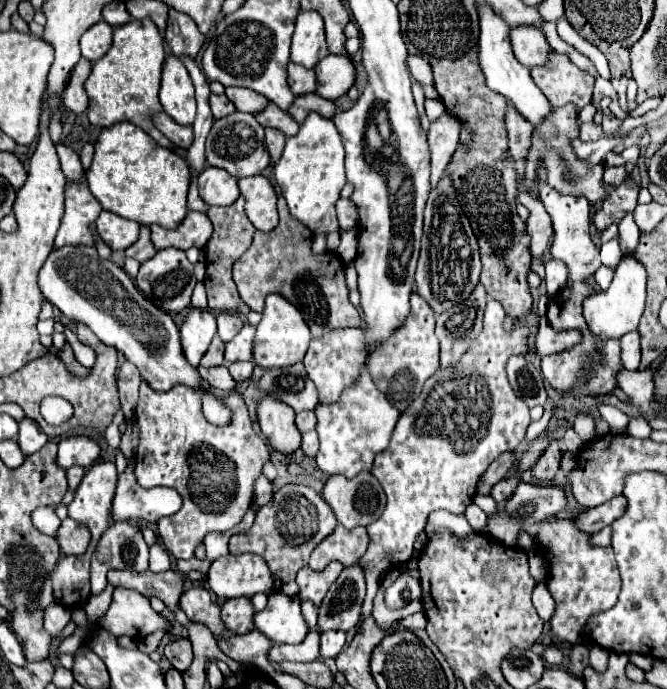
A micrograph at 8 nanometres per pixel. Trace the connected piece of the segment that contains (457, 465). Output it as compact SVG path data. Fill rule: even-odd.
M490 299L484 311L484 327L480 331L480 335L476 337L476 341L468 347L466 355L462 357L460 363L450 365L446 369L436 371L422 387L422 393L410 403L410 407L400 415L396 429L392 433L392 441L388 445L386 451L378 453L372 465L372 475L380 481L384 493L386 493L386 509L380 515L378 521L374 521L372 525L368 525L368 535L370 535L370 545L368 551L364 553L364 557L360 559L360 567L364 569L366 575L366 585L368 585L368 593L362 605L362 617L372 615L372 599L378 591L380 579L384 573L398 569L400 565L404 565L410 557L412 557L412 545L414 539L420 531L424 531L426 519L432 511L436 509L448 509L456 515L464 513L464 509L472 503L474 495L476 495L476 483L480 479L480 475L488 469L488 465L504 451L516 451L518 445L522 443L526 429L530 425L530 415L528 415L528 407L526 403L522 403L520 397L514 395L508 377L506 377L506 361L510 355L526 355L530 351L528 347L528 335L530 329L524 321L516 321L512 331L504 329L504 307ZM470 377L474 377L474 417L468 415L466 407L460 407L456 403L456 397L462 397L462 389L464 385L468 385Z

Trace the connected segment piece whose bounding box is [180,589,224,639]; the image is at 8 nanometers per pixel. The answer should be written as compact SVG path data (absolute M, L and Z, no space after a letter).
M188 589L180 599L182 611L190 621L206 625L216 639L224 637L224 623L220 619L220 605L216 605L210 597L208 589Z

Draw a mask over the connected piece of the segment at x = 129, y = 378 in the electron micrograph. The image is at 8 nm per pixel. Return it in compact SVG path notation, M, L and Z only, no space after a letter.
M124 361L122 367L118 369L118 395L120 395L122 413L124 413L126 421L130 421L134 417L140 383L142 383L142 377L140 377L138 369L130 361Z

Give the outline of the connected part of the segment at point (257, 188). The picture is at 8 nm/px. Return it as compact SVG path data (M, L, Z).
M264 175L238 179L240 193L246 199L246 215L258 231L272 231L278 225L276 191Z

